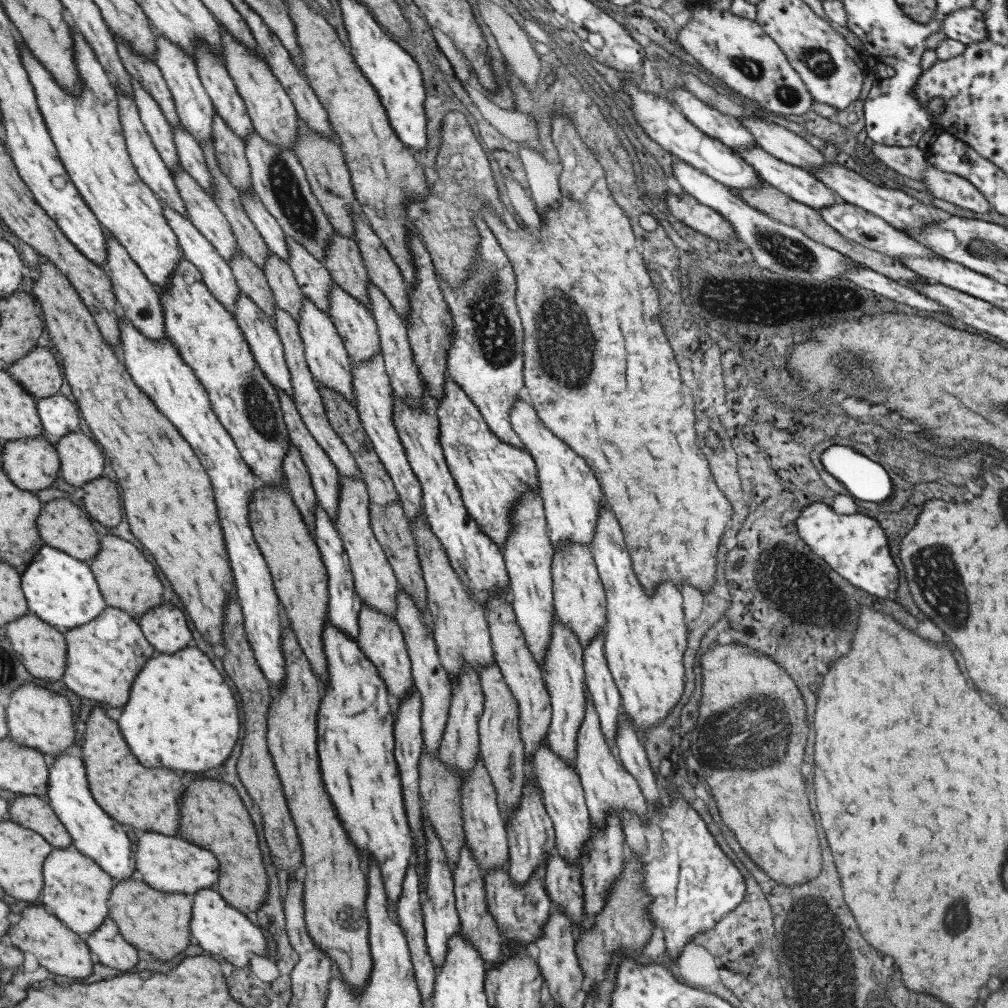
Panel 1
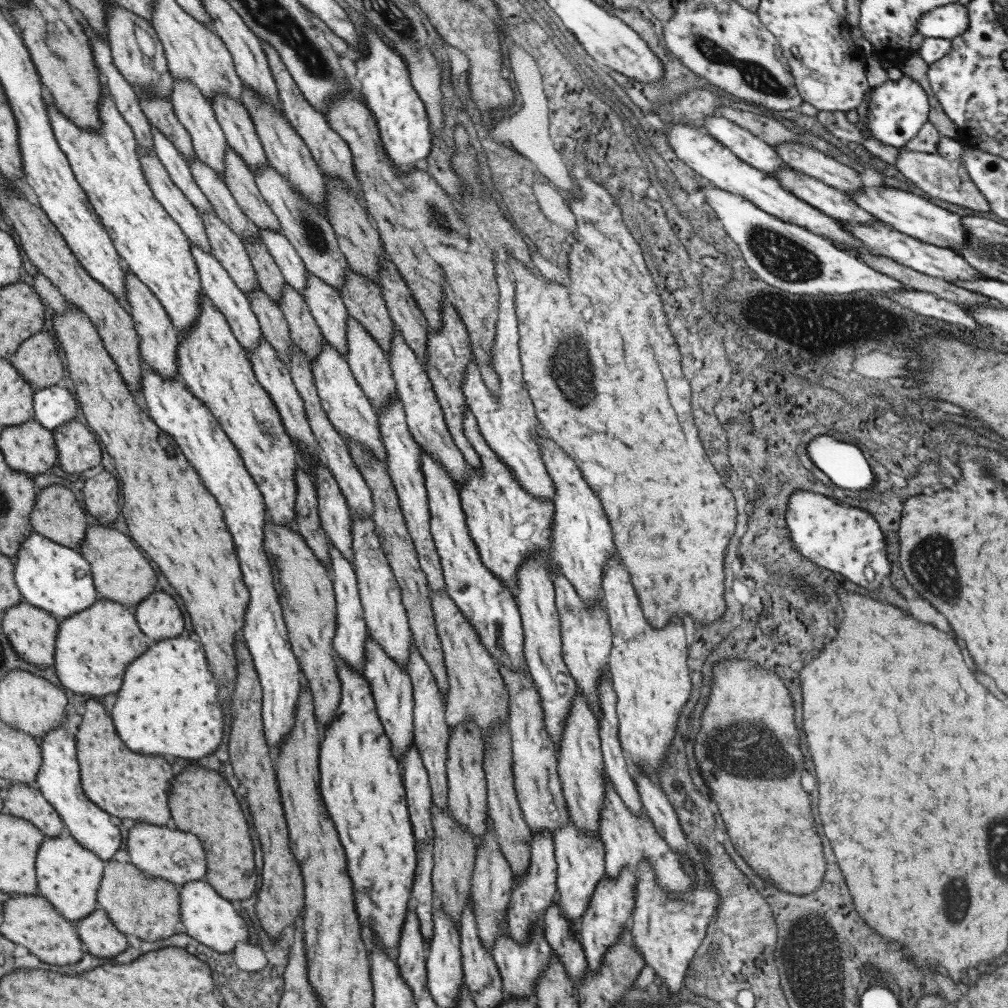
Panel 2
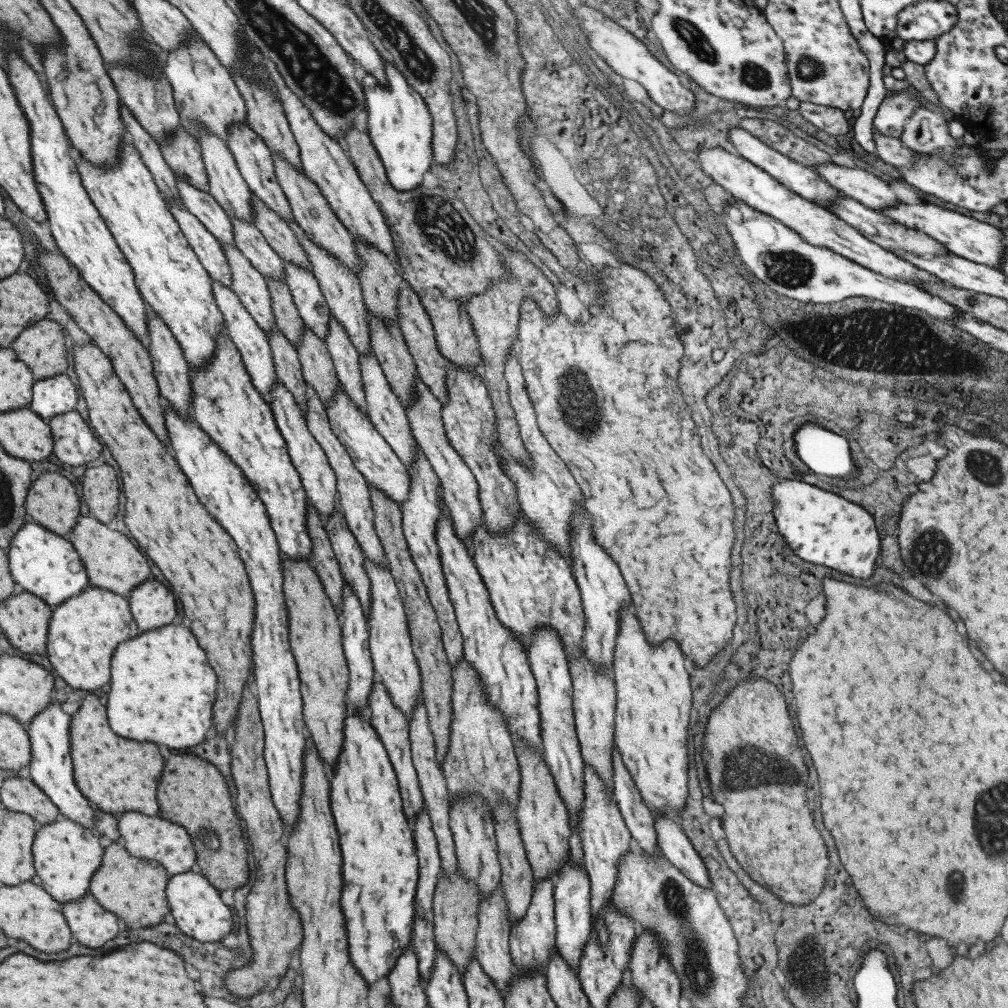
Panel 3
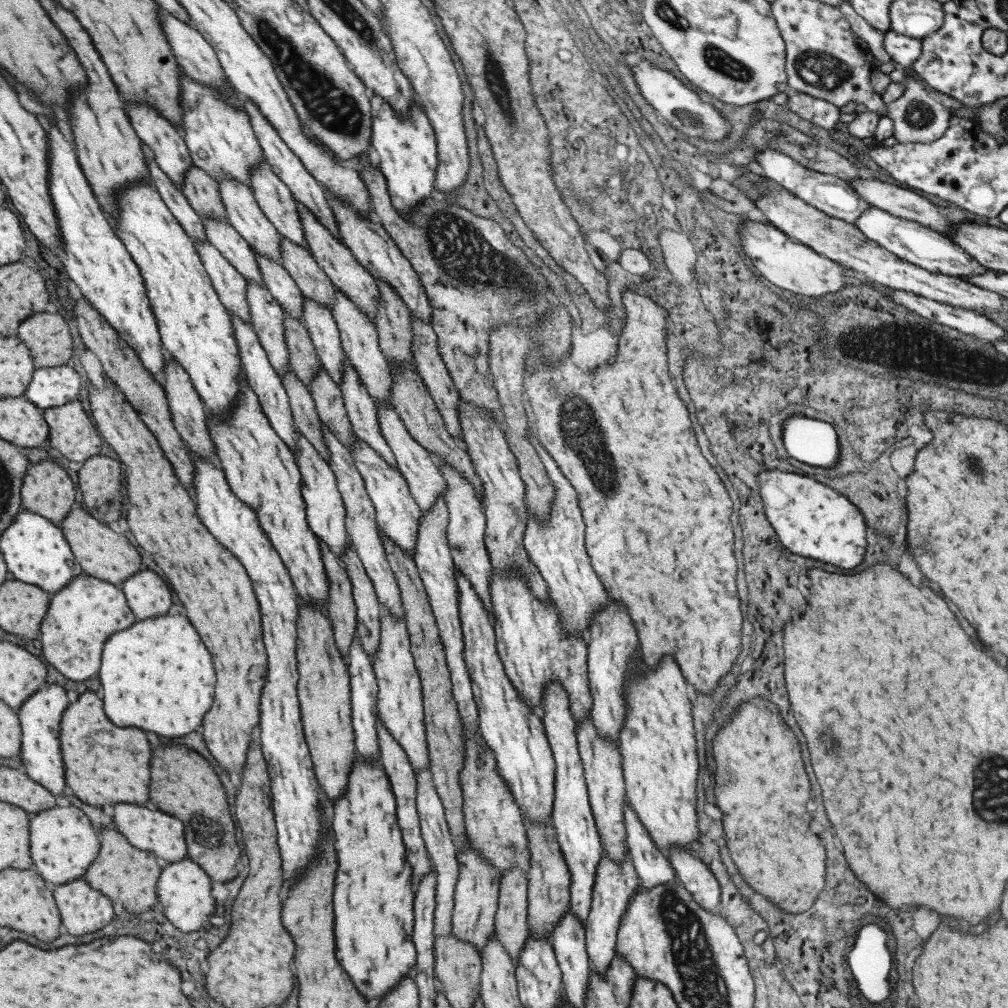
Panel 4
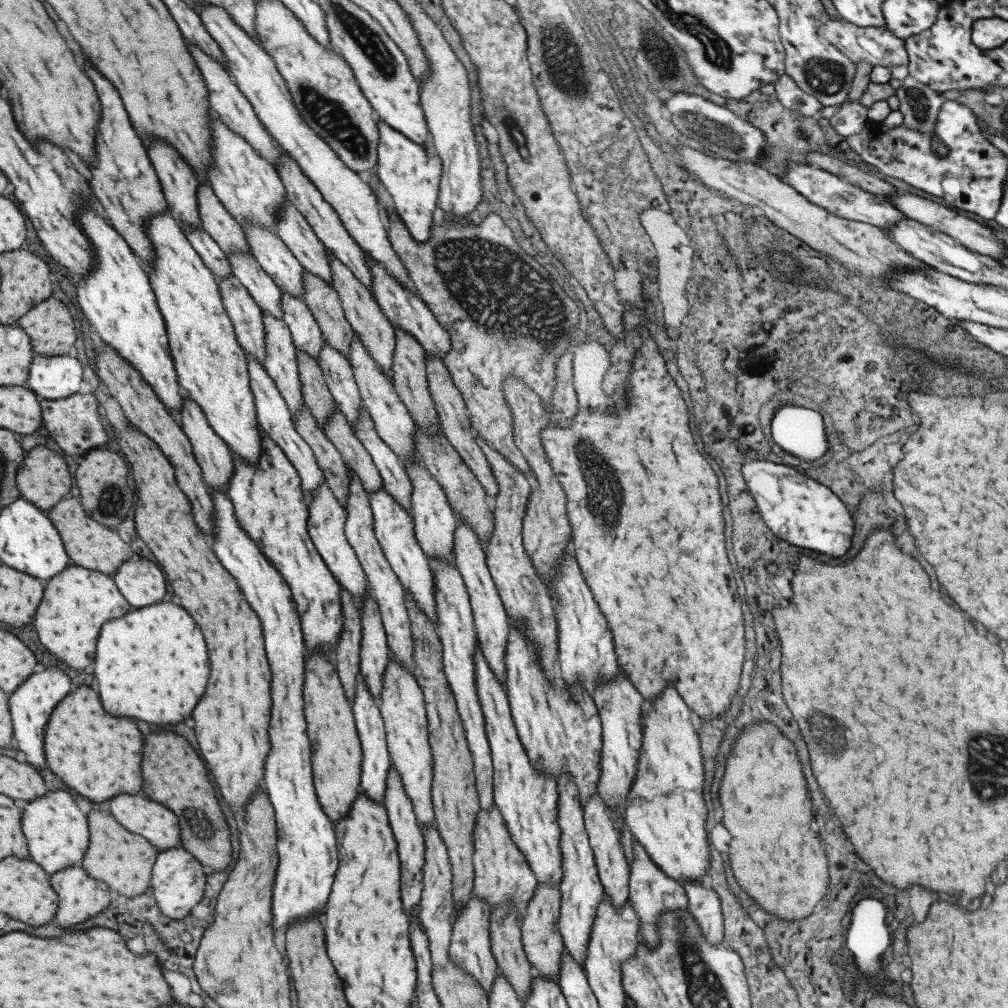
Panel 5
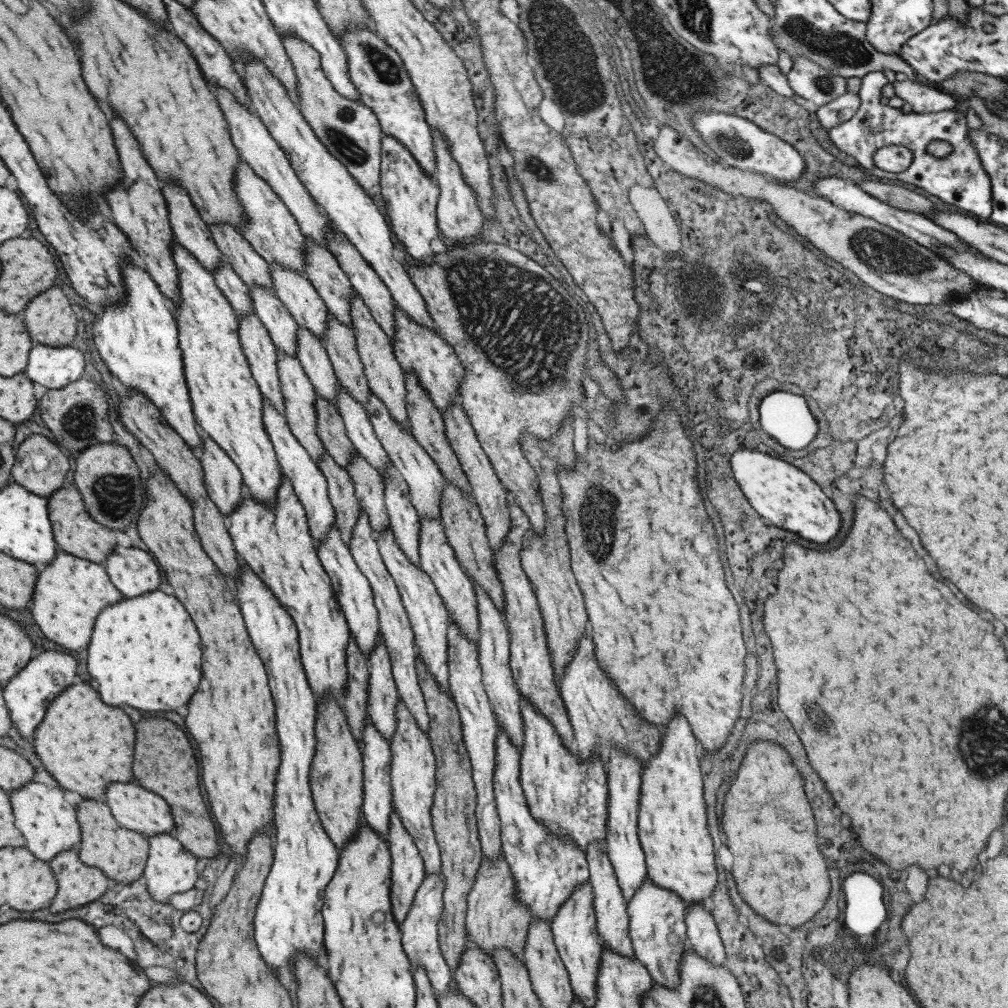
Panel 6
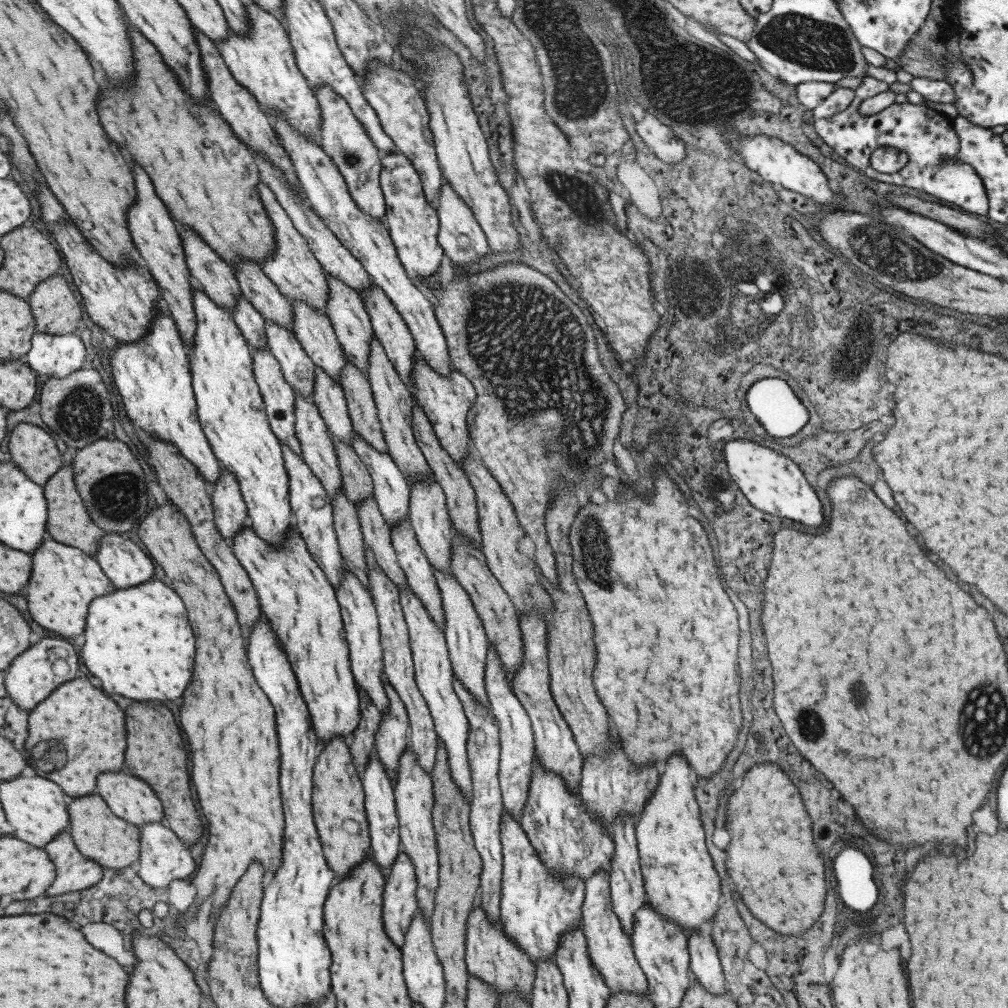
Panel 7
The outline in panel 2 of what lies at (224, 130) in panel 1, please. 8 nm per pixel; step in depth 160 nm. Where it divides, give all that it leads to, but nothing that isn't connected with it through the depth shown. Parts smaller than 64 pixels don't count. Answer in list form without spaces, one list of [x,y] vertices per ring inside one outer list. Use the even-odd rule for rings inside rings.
[[[227,144],[224,150],[224,161],[224,183],[241,212],[255,226],[280,232],[280,226],[275,215],[269,210],[256,188],[250,168]]]

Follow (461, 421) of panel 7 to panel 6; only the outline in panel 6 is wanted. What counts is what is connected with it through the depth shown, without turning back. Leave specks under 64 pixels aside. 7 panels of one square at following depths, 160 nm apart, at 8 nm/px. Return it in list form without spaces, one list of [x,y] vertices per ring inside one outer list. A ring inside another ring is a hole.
[[[399,307],[393,311],[395,332],[392,337],[392,349],[399,366],[405,373],[413,373],[420,387],[429,393],[430,399],[443,414],[451,404],[459,401],[458,388],[463,381],[463,367],[453,349],[436,333],[414,323]]]

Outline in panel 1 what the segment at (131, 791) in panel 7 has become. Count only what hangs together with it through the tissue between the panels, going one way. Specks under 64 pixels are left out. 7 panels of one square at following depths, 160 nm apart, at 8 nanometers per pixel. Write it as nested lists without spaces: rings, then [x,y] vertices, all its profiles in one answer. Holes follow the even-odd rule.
[[[145,832],[137,839],[134,861],[141,880],[161,892],[192,896],[202,888],[213,888],[217,882],[217,860],[207,850],[157,832]]]

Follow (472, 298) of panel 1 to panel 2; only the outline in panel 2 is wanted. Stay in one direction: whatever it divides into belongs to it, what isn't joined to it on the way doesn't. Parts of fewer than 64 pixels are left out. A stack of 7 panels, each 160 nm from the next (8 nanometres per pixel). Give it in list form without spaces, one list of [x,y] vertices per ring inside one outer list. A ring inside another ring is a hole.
[[[503,257],[494,260],[496,285],[498,286],[497,318],[495,319],[495,337],[492,342],[492,361],[488,364],[498,376],[496,398],[484,385],[474,358],[468,362],[462,378],[462,395],[476,420],[482,439],[498,456],[506,467],[510,468],[517,484],[535,498],[551,501],[554,486],[541,460],[540,444],[536,441],[543,433],[534,413],[534,406],[525,390],[522,379],[522,366],[518,353],[518,322],[514,311],[514,285]]]

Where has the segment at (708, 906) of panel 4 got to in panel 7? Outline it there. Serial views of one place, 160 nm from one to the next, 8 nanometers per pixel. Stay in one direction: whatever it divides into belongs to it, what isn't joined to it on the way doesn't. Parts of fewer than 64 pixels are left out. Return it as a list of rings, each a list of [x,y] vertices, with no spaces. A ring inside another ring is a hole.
[[[697,931],[687,934],[686,947],[689,968],[703,990],[711,996],[721,996],[725,992],[725,979],[722,973],[716,946],[711,936],[702,936]]]

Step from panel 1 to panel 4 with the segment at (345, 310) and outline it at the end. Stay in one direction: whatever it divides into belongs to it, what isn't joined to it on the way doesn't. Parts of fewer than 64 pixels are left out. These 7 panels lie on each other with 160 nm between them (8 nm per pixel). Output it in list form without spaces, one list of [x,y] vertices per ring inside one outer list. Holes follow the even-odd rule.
[[[381,403],[376,406],[377,422],[386,445],[393,453],[396,466],[401,476],[407,483],[409,492],[413,500],[417,503],[421,514],[427,514],[431,510],[433,501],[439,496],[443,496],[445,490],[445,479],[442,477],[438,465],[431,456],[418,442],[415,442],[411,435],[406,431],[399,415],[395,412],[391,403]]]

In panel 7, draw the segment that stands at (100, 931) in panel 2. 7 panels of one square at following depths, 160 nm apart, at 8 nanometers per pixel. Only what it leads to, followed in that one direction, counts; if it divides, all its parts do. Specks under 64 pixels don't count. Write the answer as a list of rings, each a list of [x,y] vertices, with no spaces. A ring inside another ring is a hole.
[[[67,827],[45,844],[43,850],[55,871],[53,882],[44,892],[47,896],[85,890],[102,879],[103,868],[76,849]]]

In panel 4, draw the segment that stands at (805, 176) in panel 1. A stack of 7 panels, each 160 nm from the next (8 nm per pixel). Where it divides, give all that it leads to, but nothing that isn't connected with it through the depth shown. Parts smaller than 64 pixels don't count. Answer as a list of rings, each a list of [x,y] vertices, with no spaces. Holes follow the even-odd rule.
[[[867,207],[854,220],[854,225],[866,239],[877,243],[881,248],[889,251],[897,258],[915,264],[929,272],[963,278],[993,271],[973,260],[967,252],[961,250],[961,247],[957,246],[947,236],[913,220],[893,216],[879,208]]]

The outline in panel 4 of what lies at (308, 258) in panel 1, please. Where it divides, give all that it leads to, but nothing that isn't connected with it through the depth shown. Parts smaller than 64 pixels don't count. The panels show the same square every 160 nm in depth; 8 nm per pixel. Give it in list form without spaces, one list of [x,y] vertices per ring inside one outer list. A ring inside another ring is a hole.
[[[346,357],[342,360],[341,382],[338,387],[354,436],[366,442],[388,465],[397,467],[391,449],[381,436],[376,404]]]

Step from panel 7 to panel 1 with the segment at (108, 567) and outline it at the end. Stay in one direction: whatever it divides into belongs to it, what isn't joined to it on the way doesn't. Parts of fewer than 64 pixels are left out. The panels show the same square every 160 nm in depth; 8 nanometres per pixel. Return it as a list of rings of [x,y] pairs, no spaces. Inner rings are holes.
[[[171,604],[151,607],[137,620],[145,640],[159,653],[173,654],[192,640],[183,612]]]

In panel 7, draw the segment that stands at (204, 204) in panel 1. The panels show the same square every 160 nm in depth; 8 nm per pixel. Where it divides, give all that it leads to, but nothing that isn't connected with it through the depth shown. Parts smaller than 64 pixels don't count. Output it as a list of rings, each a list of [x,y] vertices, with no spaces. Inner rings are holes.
[[[295,395],[293,403],[294,431],[297,437],[301,454],[305,464],[311,469],[311,472],[319,479],[326,495],[332,498],[337,491],[341,491],[342,480],[337,466],[335,449],[326,430],[325,423],[315,406],[315,403],[309,397]]]

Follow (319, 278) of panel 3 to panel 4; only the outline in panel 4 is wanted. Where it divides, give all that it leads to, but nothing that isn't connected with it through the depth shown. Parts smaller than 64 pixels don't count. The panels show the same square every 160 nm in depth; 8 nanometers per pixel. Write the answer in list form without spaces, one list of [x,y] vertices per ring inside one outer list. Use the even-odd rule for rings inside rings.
[[[335,288],[330,313],[338,328],[338,340],[344,356],[349,359],[351,366],[358,374],[358,379],[365,385],[368,395],[376,406],[381,403],[390,403],[390,388],[392,385],[390,367],[383,354],[381,354],[374,323],[365,316],[363,311],[358,309],[357,305],[354,305],[351,299],[344,295],[344,292],[337,290],[337,288]]]

